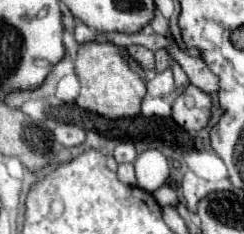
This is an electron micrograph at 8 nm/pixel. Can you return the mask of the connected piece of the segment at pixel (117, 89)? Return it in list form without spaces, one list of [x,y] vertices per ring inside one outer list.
[[[85,43],[75,59],[75,73],[81,83],[77,105],[85,111],[97,113],[107,119],[137,117],[141,111],[141,99],[145,97],[145,71],[133,61],[125,49],[111,43]]]

